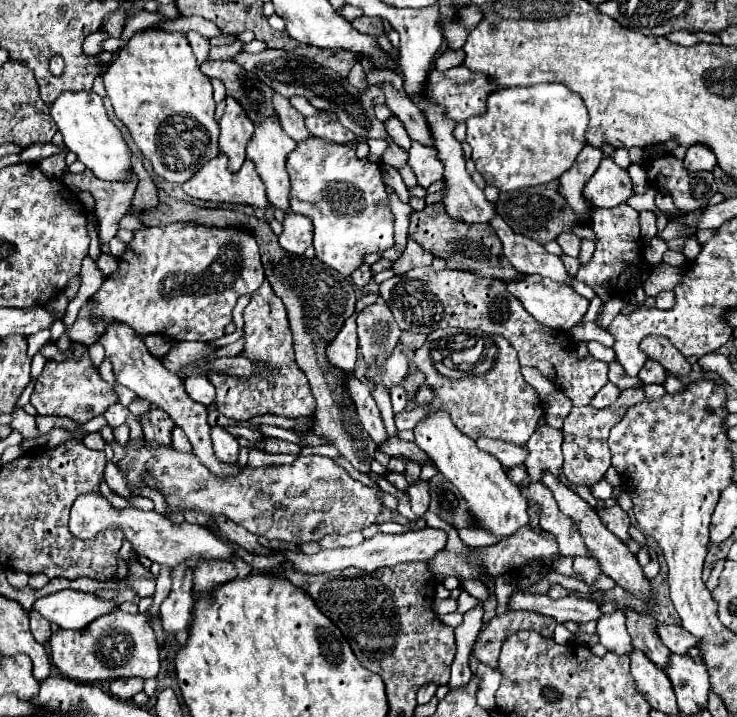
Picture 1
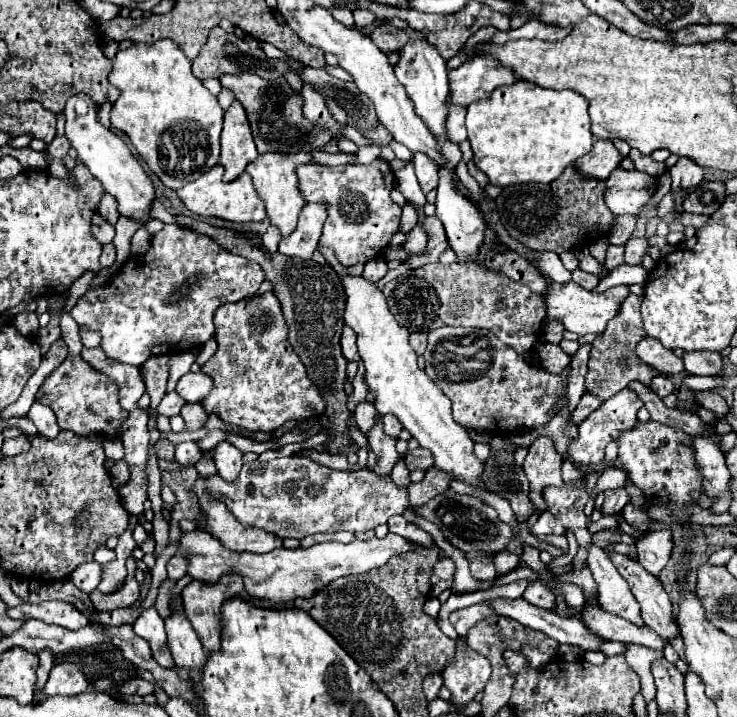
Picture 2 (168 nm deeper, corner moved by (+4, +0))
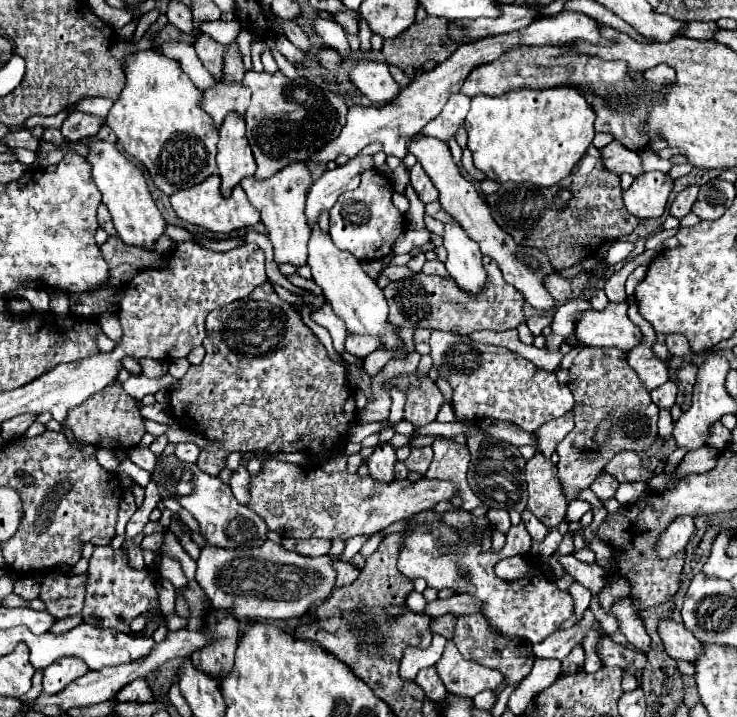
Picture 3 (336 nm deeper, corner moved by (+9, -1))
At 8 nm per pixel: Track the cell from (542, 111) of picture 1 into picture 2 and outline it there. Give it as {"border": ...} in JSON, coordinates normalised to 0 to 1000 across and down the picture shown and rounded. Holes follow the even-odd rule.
{"border":[[[704,112],[693,120],[677,120],[669,126],[666,137],[642,142],[634,151],[634,184],[636,198],[642,206],[642,226],[645,232],[664,245],[669,259],[691,259],[691,257],[710,257],[710,254],[750,254],[761,245],[761,240],[794,218],[802,209],[805,190],[802,190],[802,167],[799,167],[799,142],[777,128],[777,126],[745,126],[734,123],[723,114]]]}

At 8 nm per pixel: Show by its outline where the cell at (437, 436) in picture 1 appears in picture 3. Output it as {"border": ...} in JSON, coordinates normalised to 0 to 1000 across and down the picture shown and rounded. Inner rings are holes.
{"border":[[[431,314],[423,317],[423,331],[418,336],[418,372],[423,378],[423,389],[429,392],[429,397],[440,403],[440,411],[450,425],[453,437],[469,450],[478,467],[516,467],[521,473],[521,484],[535,490],[535,498],[551,498],[551,490],[543,484],[543,473],[535,462],[535,453],[526,450],[526,423],[521,417],[518,403],[488,372],[488,364],[478,353],[456,347],[448,328],[440,325]]]}

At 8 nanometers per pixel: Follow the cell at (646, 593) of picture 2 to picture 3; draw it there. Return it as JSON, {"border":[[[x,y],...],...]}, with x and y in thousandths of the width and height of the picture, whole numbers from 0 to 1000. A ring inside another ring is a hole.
{"border":[[[898,863],[893,877],[896,877],[896,888],[901,894],[901,905],[912,919],[944,925],[944,919],[950,916],[950,908],[955,908],[955,902],[925,869]]]}

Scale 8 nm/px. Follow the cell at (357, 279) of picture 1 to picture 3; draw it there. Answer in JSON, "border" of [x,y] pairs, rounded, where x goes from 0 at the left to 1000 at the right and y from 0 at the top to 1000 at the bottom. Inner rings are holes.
{"border":[[[526,372],[526,375],[521,375],[518,381],[516,381],[516,386],[513,386],[513,400],[516,403],[521,403],[529,392],[540,392],[540,389],[548,389],[548,386],[556,386],[556,384],[562,384],[562,378],[556,378],[554,372]]]}

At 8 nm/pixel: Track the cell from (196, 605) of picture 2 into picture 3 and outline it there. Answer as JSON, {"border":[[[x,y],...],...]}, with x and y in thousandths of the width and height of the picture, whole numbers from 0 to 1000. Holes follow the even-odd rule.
{"border":[[[288,852],[277,883],[290,888],[290,894],[261,911],[258,919],[263,930],[299,950],[309,936],[315,936],[323,880],[326,869],[318,863],[315,852]]]}

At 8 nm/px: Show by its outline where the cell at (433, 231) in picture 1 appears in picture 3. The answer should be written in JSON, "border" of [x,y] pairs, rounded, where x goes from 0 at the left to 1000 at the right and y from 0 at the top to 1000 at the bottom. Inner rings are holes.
{"border":[[[757,381],[741,386],[738,397],[741,397],[741,403],[746,406],[746,411],[749,411],[754,420],[768,420],[768,417],[773,417],[773,411],[776,411],[776,397],[773,397],[773,392],[765,389],[765,386],[760,386]]]}

